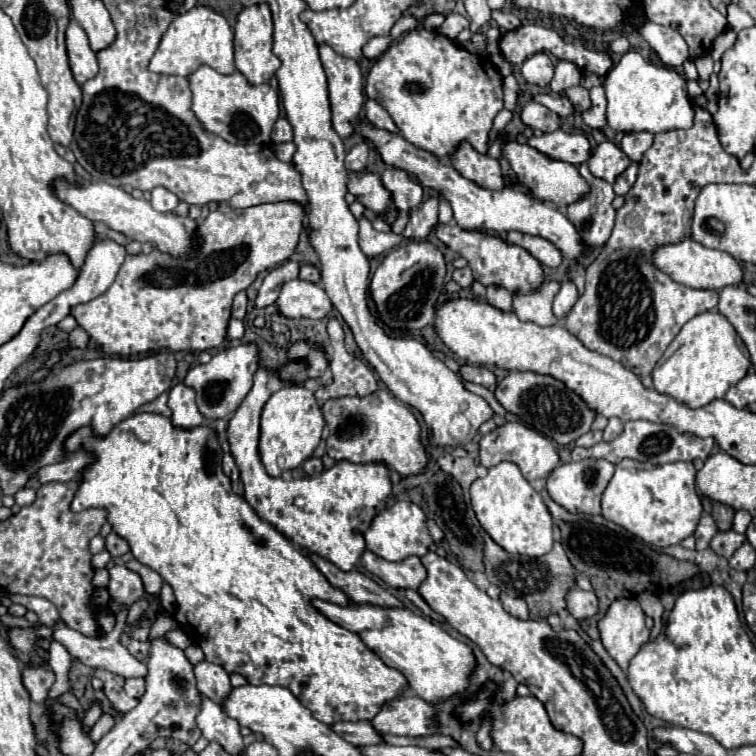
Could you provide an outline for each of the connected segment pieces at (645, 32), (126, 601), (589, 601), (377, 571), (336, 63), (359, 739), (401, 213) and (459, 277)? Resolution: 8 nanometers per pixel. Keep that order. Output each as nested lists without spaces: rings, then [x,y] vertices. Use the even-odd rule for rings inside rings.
[[[648,21],[640,29],[640,35],[648,41],[648,45],[658,53],[658,57],[668,67],[678,67],[690,57],[686,41],[682,39],[682,35],[678,31],[674,31],[670,27]]]
[[[116,565],[110,569],[110,609],[114,613],[120,611],[122,605],[130,607],[136,599],[140,599],[144,595],[144,585],[142,579],[136,571],[130,571],[124,565]]]
[[[570,589],[566,593],[566,605],[572,617],[576,619],[584,619],[584,617],[592,617],[598,613],[598,599],[592,591],[582,591],[582,589]]]
[[[364,551],[360,563],[364,565],[366,571],[380,577],[382,581],[386,581],[386,585],[394,589],[414,589],[416,591],[418,583],[422,583],[422,579],[426,577],[426,569],[422,567],[416,555],[406,557],[404,561],[392,563],[392,561],[378,557],[372,551]]]
[[[326,43],[318,45],[320,61],[328,77],[332,123],[340,137],[350,137],[350,123],[358,119],[364,103],[364,83],[360,65],[354,59],[334,53]]]
[[[340,721],[340,723],[330,725],[330,729],[332,729],[336,735],[340,735],[342,739],[346,739],[348,743],[356,745],[356,747],[382,743],[378,731],[374,731],[374,727],[372,727],[368,721],[356,721],[356,723]]]
[[[388,167],[382,173],[382,183],[390,191],[392,203],[396,207],[396,211],[398,211],[398,217],[392,223],[392,231],[402,233],[406,223],[408,223],[410,209],[422,203],[422,193],[424,193],[422,185],[418,181],[414,181],[406,171],[394,169],[394,167]]]
[[[464,267],[464,269],[454,269],[454,275],[452,275],[452,279],[460,285],[460,287],[470,287],[472,283],[474,283],[474,279],[472,279],[472,271],[468,269],[468,267]]]

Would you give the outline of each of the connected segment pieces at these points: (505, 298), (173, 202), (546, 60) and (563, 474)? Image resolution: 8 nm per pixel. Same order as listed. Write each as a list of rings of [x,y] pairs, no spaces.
[[[490,285],[486,291],[486,301],[502,311],[510,311],[510,299],[512,299],[512,293],[500,285]]]
[[[154,187],[150,203],[156,211],[162,211],[162,213],[164,211],[174,211],[174,207],[178,205],[178,197],[174,193],[170,193],[168,189],[164,189],[164,187]]]
[[[536,53],[524,61],[522,75],[528,83],[546,89],[554,77],[554,63],[546,53]]]
[[[582,459],[558,465],[550,475],[546,489],[550,497],[566,507],[570,513],[584,513],[584,515],[600,515],[600,497],[614,475],[614,465],[606,459]]]

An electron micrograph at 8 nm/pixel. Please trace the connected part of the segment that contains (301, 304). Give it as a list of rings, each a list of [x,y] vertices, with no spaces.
[[[294,279],[284,283],[276,299],[276,307],[280,315],[288,319],[324,319],[332,311],[332,301],[318,283]]]

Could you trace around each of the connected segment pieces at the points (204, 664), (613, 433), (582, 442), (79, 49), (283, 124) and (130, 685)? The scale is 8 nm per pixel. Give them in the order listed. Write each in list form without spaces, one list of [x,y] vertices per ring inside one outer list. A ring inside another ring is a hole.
[[[200,661],[198,665],[194,665],[194,675],[198,681],[198,691],[206,697],[210,697],[214,703],[222,703],[222,699],[230,693],[232,685],[228,679],[228,673],[208,661]]]
[[[612,417],[612,419],[608,421],[608,427],[604,429],[604,441],[614,441],[614,439],[622,433],[622,429],[624,429],[622,421],[616,419],[616,417]]]
[[[590,431],[590,433],[582,435],[582,437],[578,437],[576,445],[578,447],[592,447],[592,445],[596,445],[600,441],[602,441],[602,431]]]
[[[74,19],[70,21],[70,27],[66,31],[66,47],[76,83],[82,85],[84,81],[96,77],[98,73],[96,55],[94,51],[90,51],[90,45],[86,43],[86,33],[82,31],[82,27],[78,27],[78,23],[74,23]]]
[[[280,117],[274,123],[274,131],[272,131],[272,141],[274,143],[284,143],[284,141],[292,141],[292,125],[288,123],[288,119]]]
[[[138,677],[138,679],[126,679],[124,689],[126,689],[126,693],[128,693],[130,697],[140,699],[140,697],[144,695],[144,679],[142,679],[142,677]]]

